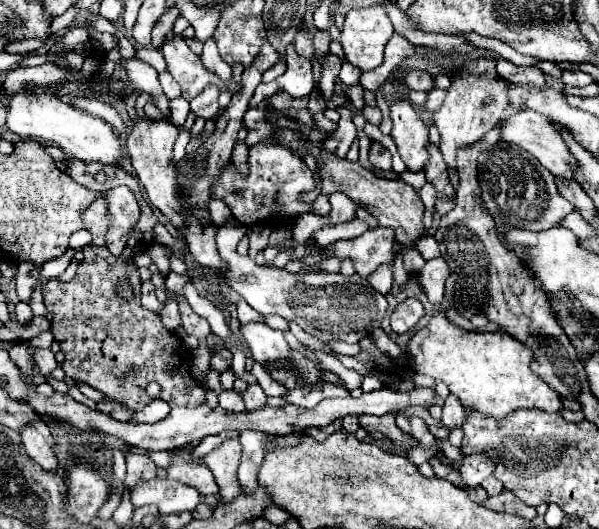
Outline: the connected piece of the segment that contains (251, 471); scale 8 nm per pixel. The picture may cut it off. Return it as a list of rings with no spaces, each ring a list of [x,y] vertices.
[[[241,431],[239,433],[239,441],[243,445],[243,457],[241,457],[241,465],[239,465],[239,481],[243,485],[243,493],[255,493],[257,489],[257,469],[263,461],[263,441],[265,441],[265,433],[257,433],[257,431]]]

